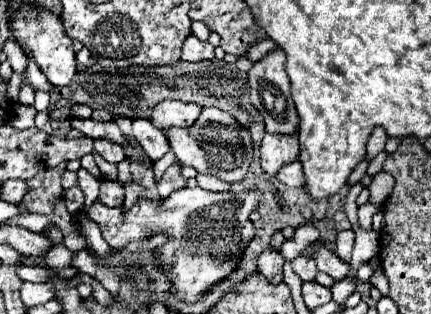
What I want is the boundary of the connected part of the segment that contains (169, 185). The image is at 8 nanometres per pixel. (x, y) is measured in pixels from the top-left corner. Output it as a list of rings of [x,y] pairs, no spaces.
[[[172,164],[172,166],[164,172],[162,180],[158,182],[160,198],[170,196],[172,192],[176,192],[176,190],[180,190],[180,188],[184,188],[184,186],[186,186],[186,178],[182,178],[182,174],[180,174],[180,166]]]

